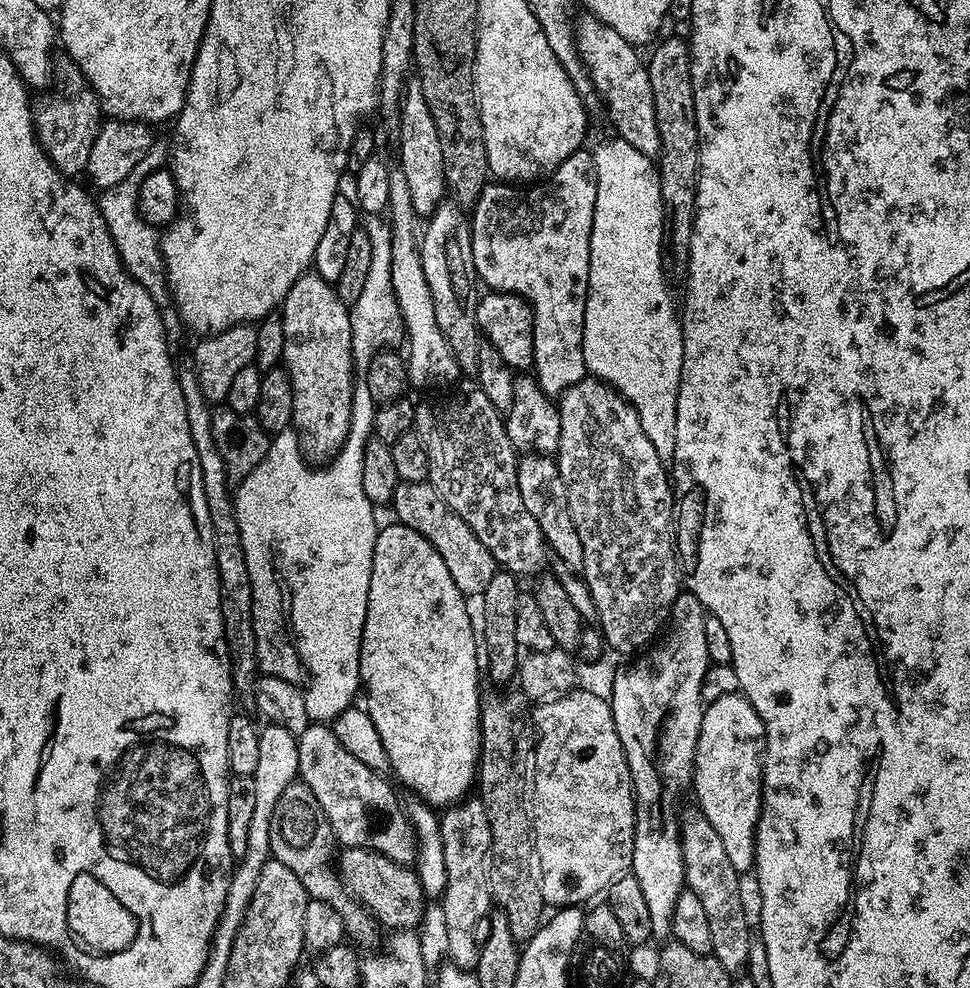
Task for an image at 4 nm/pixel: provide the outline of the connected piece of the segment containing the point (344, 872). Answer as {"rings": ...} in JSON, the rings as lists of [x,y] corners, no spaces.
{"rings":[[[344,848],[341,853],[340,860],[338,856],[338,871],[344,887],[351,892],[352,896],[354,896],[383,927],[385,924],[388,930],[415,929],[417,927],[415,924],[424,916],[424,903],[426,903],[422,884],[417,878],[415,871],[413,871],[411,867],[394,863],[390,858],[378,854],[370,848]]]}

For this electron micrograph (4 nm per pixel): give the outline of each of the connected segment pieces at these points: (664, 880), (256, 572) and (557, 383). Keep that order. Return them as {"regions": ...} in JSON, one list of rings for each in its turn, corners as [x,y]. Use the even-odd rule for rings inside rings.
{"regions":[[[[681,590],[677,594],[675,602],[672,603],[670,613],[670,627],[667,629],[668,637],[664,640],[661,648],[653,647],[651,649],[652,657],[649,660],[640,660],[637,664],[632,664],[629,668],[624,668],[612,680],[612,696],[610,695],[610,703],[612,713],[614,714],[614,726],[618,730],[618,736],[622,742],[622,748],[626,754],[626,762],[630,766],[630,774],[632,775],[632,788],[636,792],[636,825],[634,826],[634,854],[632,855],[631,875],[638,878],[639,886],[646,897],[646,906],[650,911],[651,932],[655,939],[667,939],[671,935],[672,922],[674,916],[675,903],[678,902],[678,894],[684,890],[684,859],[682,858],[682,842],[680,841],[680,822],[682,819],[682,807],[680,808],[680,799],[684,796],[684,791],[692,788],[692,773],[696,763],[696,747],[698,746],[698,734],[702,730],[702,718],[704,717],[704,709],[706,707],[702,698],[702,678],[706,674],[709,666],[709,659],[706,650],[706,610],[702,606],[702,602],[698,602],[694,598],[694,594],[687,590]]],[[[354,425],[350,426],[346,442],[340,447],[340,452],[335,456],[334,462],[327,466],[313,466],[300,451],[300,437],[295,431],[285,430],[277,432],[271,437],[266,458],[244,480],[239,481],[234,488],[234,503],[236,517],[238,518],[238,530],[242,534],[242,550],[246,554],[246,570],[250,570],[252,589],[254,590],[254,634],[258,645],[258,664],[266,670],[269,676],[282,676],[286,682],[290,682],[295,688],[300,689],[306,698],[308,707],[308,719],[312,722],[331,722],[338,714],[342,714],[347,708],[353,707],[356,691],[361,691],[360,679],[360,643],[362,642],[362,630],[366,626],[366,606],[370,594],[370,570],[374,566],[374,542],[378,531],[376,524],[377,509],[366,498],[366,490],[362,490],[362,462],[364,447],[360,440],[368,440],[370,437]]],[[[588,150],[570,154],[548,178],[545,184],[531,186],[513,186],[508,182],[485,184],[482,194],[471,205],[470,227],[474,266],[483,287],[521,296],[532,305],[534,377],[548,397],[556,398],[586,376],[582,338],[590,274],[590,234],[596,213],[595,155]]]]}

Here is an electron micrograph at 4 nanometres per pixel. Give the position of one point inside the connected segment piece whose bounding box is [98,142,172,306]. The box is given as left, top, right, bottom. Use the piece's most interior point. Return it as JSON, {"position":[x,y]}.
{"position":[138,243]}

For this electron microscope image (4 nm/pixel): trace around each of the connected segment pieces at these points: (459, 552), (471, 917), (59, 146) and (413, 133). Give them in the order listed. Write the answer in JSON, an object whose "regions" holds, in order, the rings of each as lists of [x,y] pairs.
{"regions":[[[[401,482],[392,495],[391,511],[396,511],[395,519],[401,524],[410,526],[422,534],[442,554],[442,562],[446,562],[446,570],[450,570],[450,578],[454,578],[454,586],[465,598],[480,598],[490,580],[498,571],[498,565],[491,552],[478,540],[478,535],[443,501],[429,482]]],[[[465,798],[458,804],[445,807],[440,816],[440,833],[442,854],[446,858],[446,890],[442,903],[447,959],[457,968],[475,970],[482,938],[488,934],[486,921],[494,908],[490,886],[492,831],[484,801],[479,798]]],[[[60,54],[54,60],[54,84],[60,87],[57,96],[44,96],[40,101],[35,101],[32,114],[32,123],[36,125],[36,140],[40,144],[40,149],[44,151],[48,161],[69,178],[76,178],[87,169],[90,158],[90,146],[94,146],[94,138],[98,134],[102,123],[102,113],[100,111],[100,99],[96,97],[96,91],[84,80],[84,75],[78,70],[78,66],[67,54]]],[[[412,82],[404,88],[398,107],[398,118],[399,116],[400,169],[398,172],[406,178],[406,186],[410,190],[410,202],[417,217],[428,218],[435,208],[445,203],[446,181],[438,126],[434,126],[434,114],[430,114],[430,106],[426,106],[426,98],[419,83]]]]}

